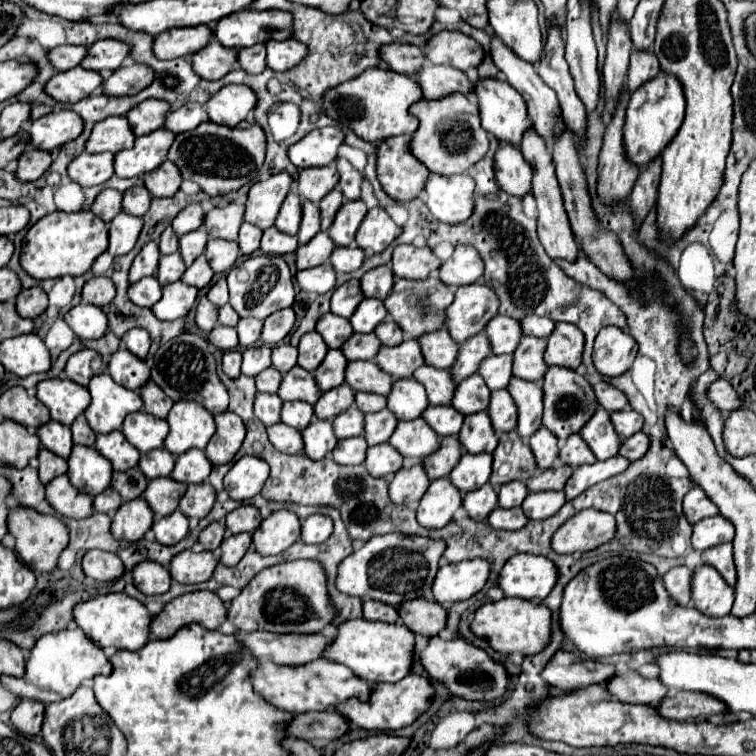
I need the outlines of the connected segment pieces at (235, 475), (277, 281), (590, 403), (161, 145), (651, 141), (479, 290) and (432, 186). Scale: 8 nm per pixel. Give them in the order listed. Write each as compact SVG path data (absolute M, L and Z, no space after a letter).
M244 456L228 470L224 476L224 490L230 494L232 500L248 500L256 496L266 478L268 478L268 464L254 456Z
M250 256L248 260L236 264L230 268L228 276L228 288L230 288L230 306L238 312L238 316L252 316L258 320L264 320L266 316L292 306L294 302L294 286L292 286L292 274L284 258L280 256Z
M550 366L548 372L542 378L542 390L544 390L544 414L542 414L542 426L546 426L560 444L574 432L582 428L582 424L588 422L592 412L598 408L596 398L592 396L592 386L574 370L570 368L556 368Z
M164 128L136 138L130 150L120 150L114 154L114 174L120 178L134 178L156 170L156 166L166 160L172 140L174 134Z
M660 72L648 84L642 84L628 100L626 120L624 120L624 154L626 158L644 168L652 160L656 160L662 150L674 140L684 122L684 94L680 92L680 82L674 76Z
M486 284L456 288L454 302L444 312L444 326L456 344L484 330L484 324L498 312L498 300Z
M430 174L422 198L432 216L444 224L464 222L472 214L474 180L464 174L438 176Z

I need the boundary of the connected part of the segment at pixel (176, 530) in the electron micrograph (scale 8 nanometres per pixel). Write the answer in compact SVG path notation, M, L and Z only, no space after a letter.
M174 510L172 514L156 520L152 524L152 532L160 544L176 544L188 534L188 518L180 510Z

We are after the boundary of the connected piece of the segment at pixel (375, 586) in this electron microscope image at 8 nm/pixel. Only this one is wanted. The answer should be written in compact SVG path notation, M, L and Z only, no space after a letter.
M384 534L372 536L360 550L346 556L338 566L336 588L344 594L358 596L362 600L378 600L384 604L398 606L404 600L426 598L432 600L430 582L438 572L438 560L444 552L444 542L434 542L430 538L404 536L404 534Z

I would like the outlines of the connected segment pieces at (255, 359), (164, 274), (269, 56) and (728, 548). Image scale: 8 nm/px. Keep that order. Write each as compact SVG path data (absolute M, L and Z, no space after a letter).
M262 344L260 348L248 348L242 354L242 374L246 376L256 376L264 368L270 368L270 352L272 346Z
M174 252L174 254L168 254L168 256L162 256L160 258L160 264L158 264L158 282L162 284L162 286L166 286L166 284L170 284L170 282L176 282L176 280L180 280L180 276L184 274L184 270L186 270L186 266L184 266L184 262L180 260L180 254L178 252Z
M294 38L288 40L268 40L266 42L266 66L274 72L284 72L292 66L296 66L306 56L304 44L300 44Z
M718 544L714 548L704 550L702 560L704 560L704 564L714 566L730 586L736 584L736 566L734 566L734 558L732 558L732 544Z

